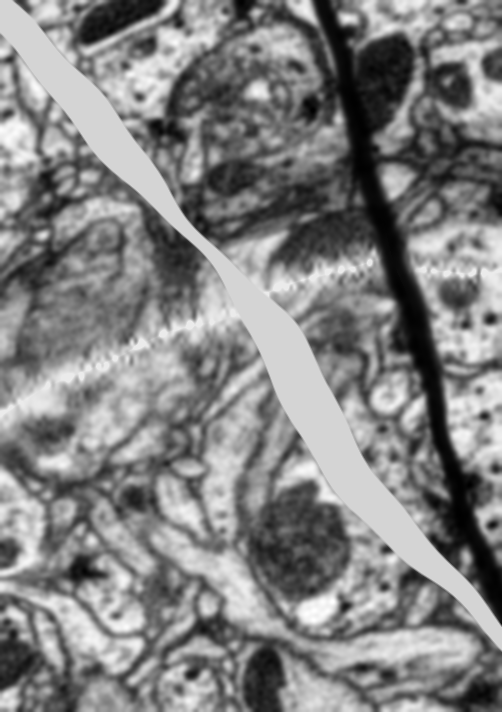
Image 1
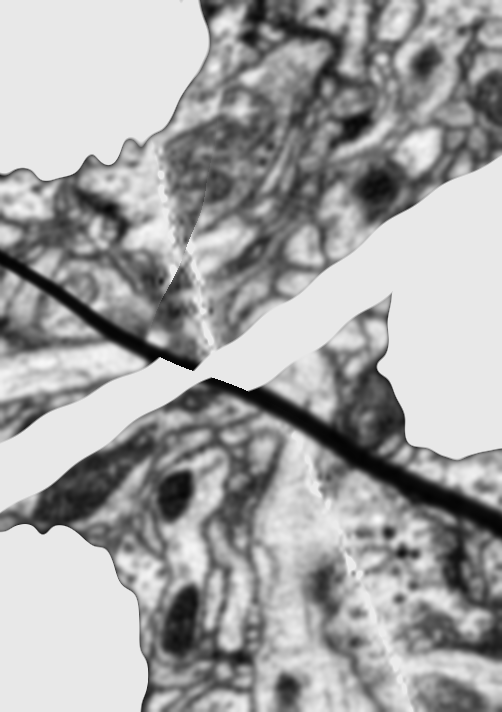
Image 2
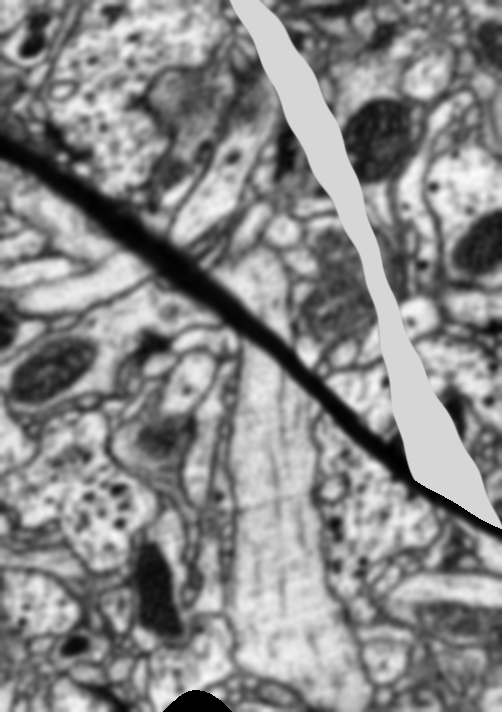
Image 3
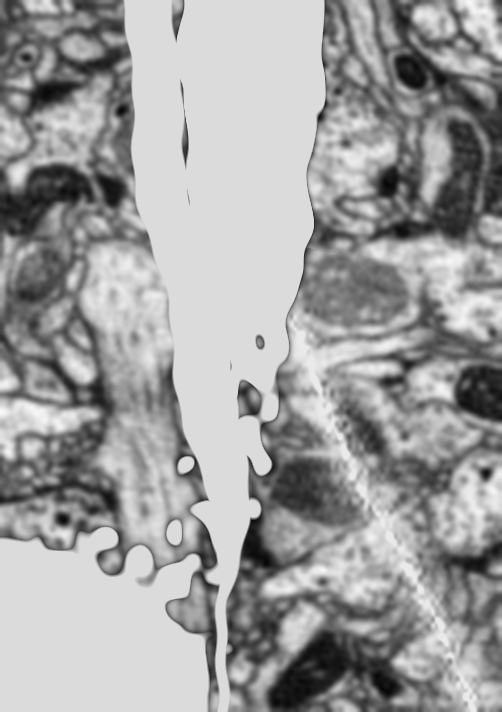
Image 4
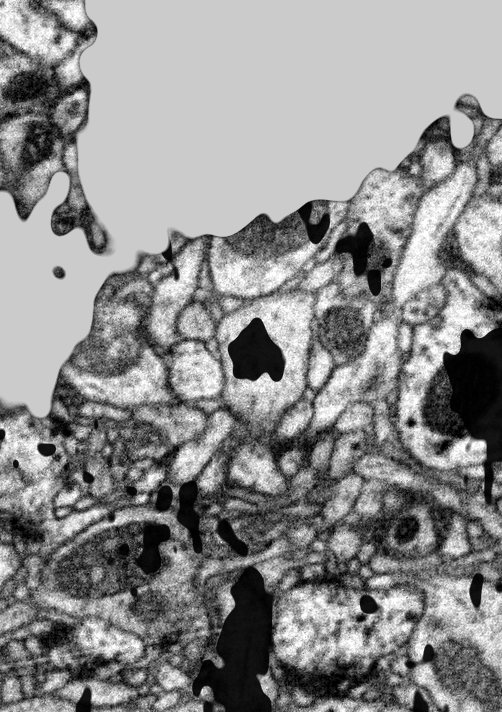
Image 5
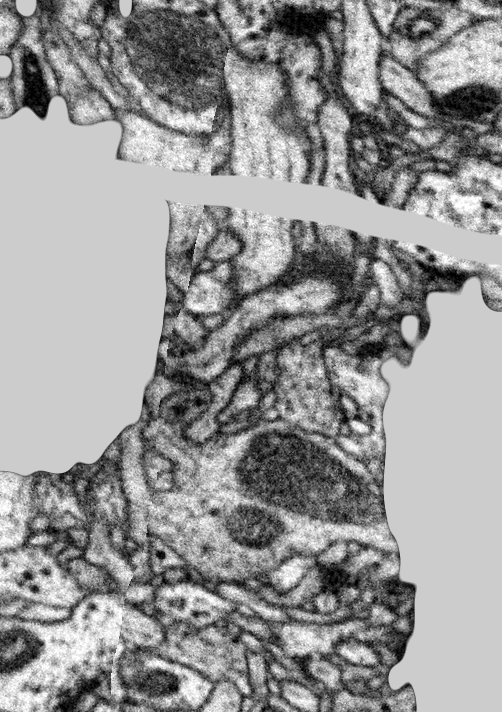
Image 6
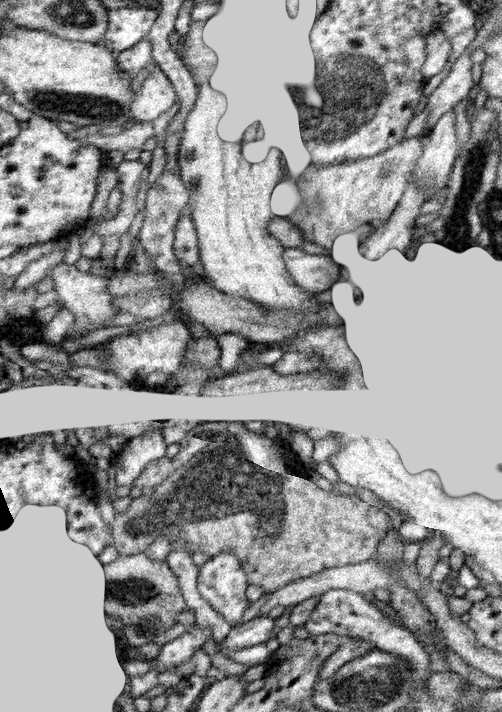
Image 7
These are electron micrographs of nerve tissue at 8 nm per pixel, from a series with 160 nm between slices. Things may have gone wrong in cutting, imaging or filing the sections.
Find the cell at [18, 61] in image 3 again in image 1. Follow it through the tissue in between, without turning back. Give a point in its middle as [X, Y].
[108, 21]

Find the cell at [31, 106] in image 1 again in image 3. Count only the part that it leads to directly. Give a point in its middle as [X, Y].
[5, 7]

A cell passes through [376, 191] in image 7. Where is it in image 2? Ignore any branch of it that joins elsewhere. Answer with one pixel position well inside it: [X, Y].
[309, 707]

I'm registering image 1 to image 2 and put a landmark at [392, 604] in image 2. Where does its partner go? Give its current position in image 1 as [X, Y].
[380, 592]

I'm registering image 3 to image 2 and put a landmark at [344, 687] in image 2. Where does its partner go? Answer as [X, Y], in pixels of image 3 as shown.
[310, 600]

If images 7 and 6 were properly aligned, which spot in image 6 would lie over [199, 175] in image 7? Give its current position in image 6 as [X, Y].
[309, 172]

